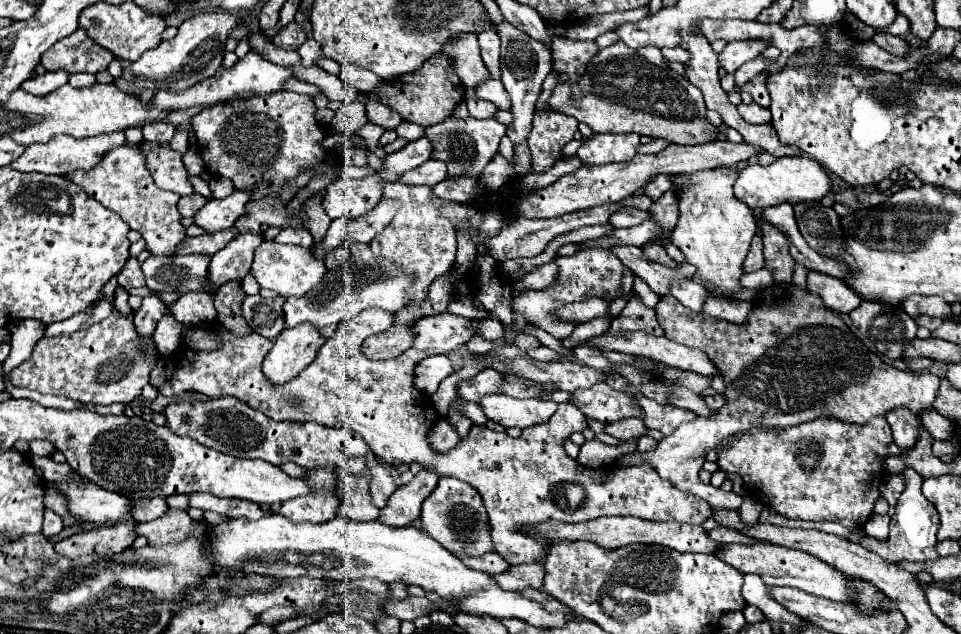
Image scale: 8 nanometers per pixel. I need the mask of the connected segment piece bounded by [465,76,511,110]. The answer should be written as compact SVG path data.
M489 76L487 78L487 84L483 84L483 82L479 82L479 86L477 88L467 88L465 90L465 98L481 98L481 100L489 100L489 102L493 102L497 108L501 108L501 110L509 110L511 106L511 100L509 100L509 96L507 96L507 90L503 88L503 84L501 84L501 80L499 78L493 78L493 76Z

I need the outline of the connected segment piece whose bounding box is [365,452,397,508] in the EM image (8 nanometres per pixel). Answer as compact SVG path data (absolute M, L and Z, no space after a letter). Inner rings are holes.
M367 452L367 454L365 454L365 464L367 464L369 470L373 470L369 487L371 502L373 502L377 508L383 508L383 506L387 504L389 496L391 496L395 488L397 488L397 484L395 484L390 473L387 472L387 468L383 468L383 466L377 462L377 458L373 456L373 452Z

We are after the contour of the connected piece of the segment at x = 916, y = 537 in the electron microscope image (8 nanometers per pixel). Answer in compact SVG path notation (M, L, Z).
M909 466L903 468L899 474L905 478L905 490L899 496L897 506L895 506L895 514L891 518L891 534L889 534L889 538L879 542L875 538L865 536L861 540L861 546L865 546L869 552L875 552L883 560L889 560L889 562L899 562L903 558L909 558L913 562L937 560L939 554L935 550L935 546L937 546L937 536L935 534L939 530L939 514L937 514L935 506L921 492L923 478Z

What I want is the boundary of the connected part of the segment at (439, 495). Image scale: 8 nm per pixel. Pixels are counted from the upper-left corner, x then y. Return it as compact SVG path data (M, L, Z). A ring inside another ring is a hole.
M439 478L435 492L431 492L431 496L423 502L421 530L459 556L483 556L487 552L495 552L483 498L473 486L455 478Z

